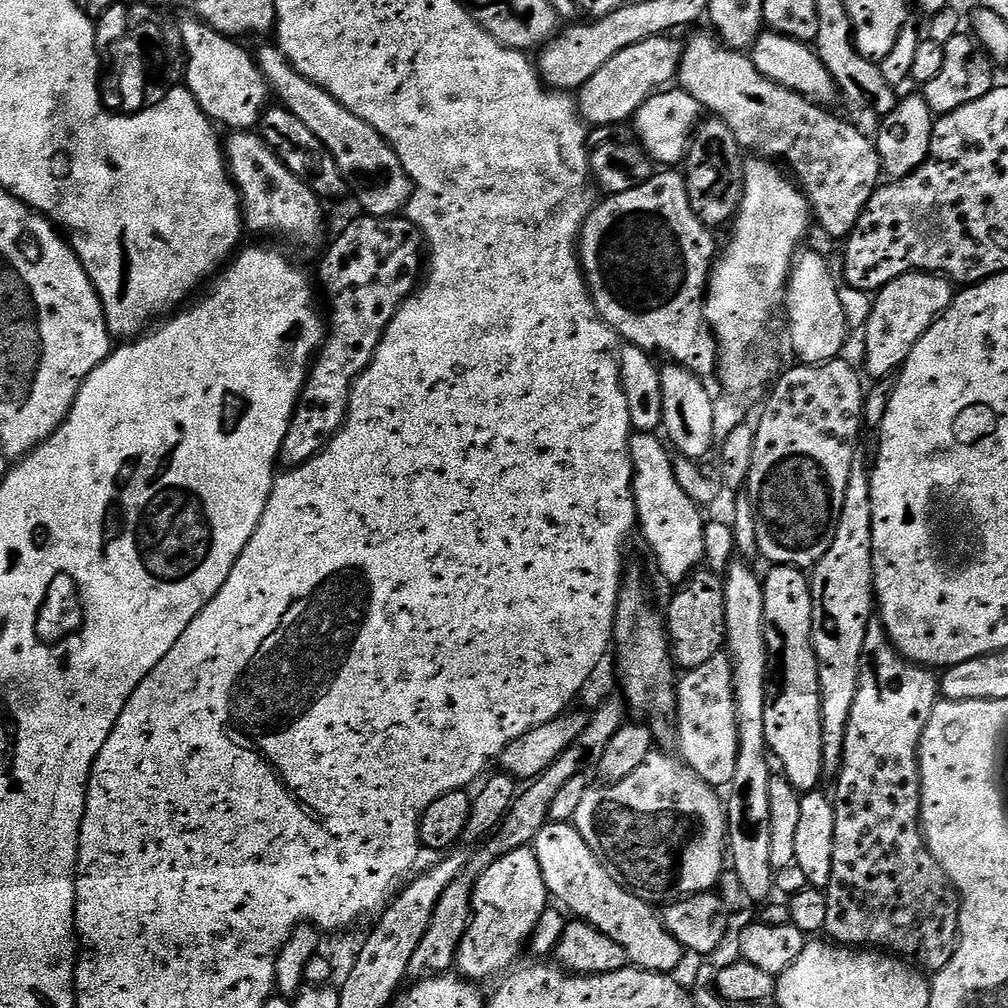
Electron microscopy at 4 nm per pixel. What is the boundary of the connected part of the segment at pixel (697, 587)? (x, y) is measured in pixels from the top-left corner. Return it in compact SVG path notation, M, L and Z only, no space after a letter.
M697 570L679 585L666 611L666 631L672 646L672 658L681 669L697 668L710 662L726 644L726 602L724 581L717 573Z

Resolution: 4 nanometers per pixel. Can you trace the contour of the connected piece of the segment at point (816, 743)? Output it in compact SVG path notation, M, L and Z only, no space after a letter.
M777 564L769 567L768 577L763 577L764 586L764 637L768 643L768 709L766 710L766 742L769 753L780 759L784 767L784 776L792 788L797 788L797 793L817 791L821 787L820 779L826 776L824 771L824 759L822 758L822 698L820 697L820 679L818 678L818 662L814 654L814 642L812 641L812 619L814 618L814 602L812 601L812 582L809 573L803 568L793 568L790 564Z

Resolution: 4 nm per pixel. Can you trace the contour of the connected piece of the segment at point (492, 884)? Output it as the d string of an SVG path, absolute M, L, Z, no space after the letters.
M531 847L519 848L495 860L476 880L476 888L472 892L472 921L456 955L455 967L459 975L473 982L485 982L491 976L506 971L519 958L520 951L523 948L525 951L549 904L550 893L542 878L542 866L538 866L538 858Z

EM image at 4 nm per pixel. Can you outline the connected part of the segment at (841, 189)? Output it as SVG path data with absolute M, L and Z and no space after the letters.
M712 34L692 36L686 40L684 57L680 59L678 84L700 103L705 113L713 112L714 115L720 116L721 122L728 127L727 135L741 149L753 148L757 157L783 162L790 172L792 167L791 175L808 199L815 223L818 228L820 224L826 235L841 238L852 235L858 218L863 214L864 207L868 205L882 180L880 155L876 152L876 145L869 137L868 140L864 137L867 135L857 128L855 123L848 121L847 124L846 121L839 120L834 113L827 112L824 109L827 107L821 106L817 101L799 96L796 92L789 92L780 84L775 84L757 70L751 55L729 48L723 40Z

